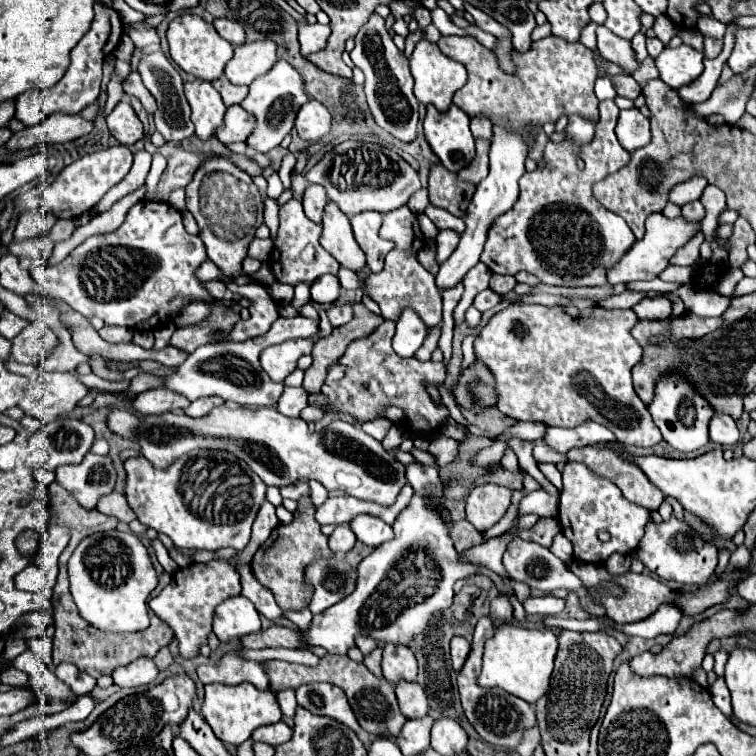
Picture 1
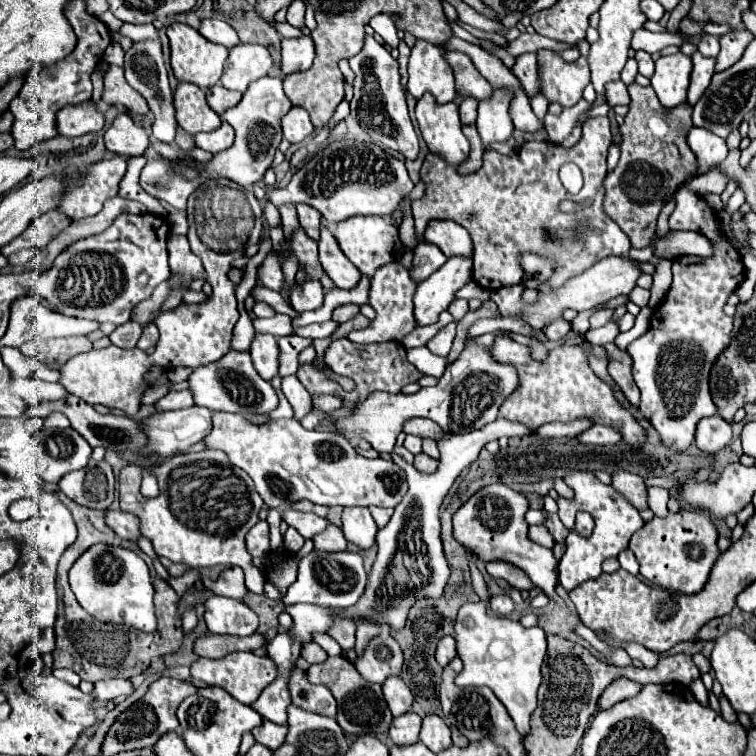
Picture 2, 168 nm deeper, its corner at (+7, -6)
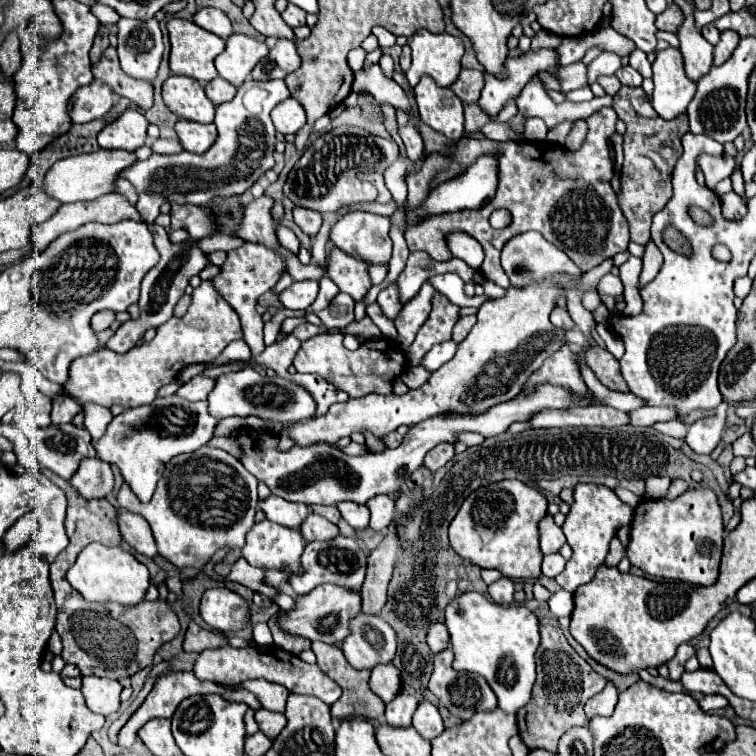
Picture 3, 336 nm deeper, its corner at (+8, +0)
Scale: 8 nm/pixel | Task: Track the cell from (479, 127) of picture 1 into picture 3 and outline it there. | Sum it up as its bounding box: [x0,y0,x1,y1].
[450,69,484,103]

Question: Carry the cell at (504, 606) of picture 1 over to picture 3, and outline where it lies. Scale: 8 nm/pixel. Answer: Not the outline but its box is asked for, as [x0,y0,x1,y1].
[488,577,514,605]

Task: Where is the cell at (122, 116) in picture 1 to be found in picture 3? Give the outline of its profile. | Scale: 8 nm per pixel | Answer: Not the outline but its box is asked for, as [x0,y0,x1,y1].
[98,109,148,151]

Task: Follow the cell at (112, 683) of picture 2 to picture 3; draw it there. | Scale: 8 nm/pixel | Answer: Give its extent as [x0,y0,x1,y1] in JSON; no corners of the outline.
[82,677,122,715]

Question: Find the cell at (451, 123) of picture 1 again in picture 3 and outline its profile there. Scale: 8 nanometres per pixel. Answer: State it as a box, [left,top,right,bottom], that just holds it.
[414,75,464,141]

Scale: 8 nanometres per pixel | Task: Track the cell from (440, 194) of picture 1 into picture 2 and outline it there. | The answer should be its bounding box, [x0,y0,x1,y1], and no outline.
[413,117,631,291]

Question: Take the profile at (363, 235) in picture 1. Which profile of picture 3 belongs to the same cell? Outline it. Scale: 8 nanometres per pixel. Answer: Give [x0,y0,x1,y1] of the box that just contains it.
[330,211,392,263]

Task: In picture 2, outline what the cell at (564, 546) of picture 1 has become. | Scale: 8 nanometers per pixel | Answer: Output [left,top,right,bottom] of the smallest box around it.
[453,483,567,611]

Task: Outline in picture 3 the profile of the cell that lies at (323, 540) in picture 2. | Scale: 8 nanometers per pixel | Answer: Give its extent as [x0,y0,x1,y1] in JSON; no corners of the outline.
[300,513,338,541]

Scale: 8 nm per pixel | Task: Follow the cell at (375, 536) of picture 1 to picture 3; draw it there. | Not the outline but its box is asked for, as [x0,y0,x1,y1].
[336,501,370,529]

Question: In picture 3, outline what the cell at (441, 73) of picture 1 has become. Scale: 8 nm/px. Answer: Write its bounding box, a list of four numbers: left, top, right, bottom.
[406,31,464,87]

